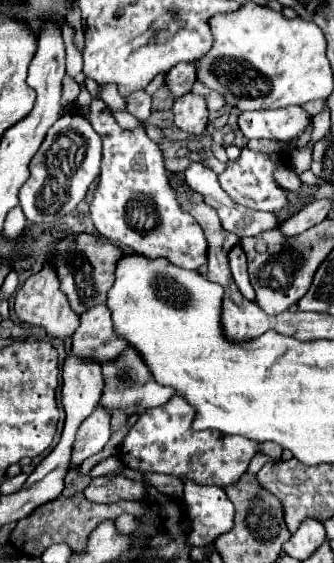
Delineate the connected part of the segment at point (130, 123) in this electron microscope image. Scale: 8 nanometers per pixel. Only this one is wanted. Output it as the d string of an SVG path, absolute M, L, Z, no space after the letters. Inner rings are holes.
M120 110L120 112L112 112L112 116L116 118L116 122L122 126L122 128L126 128L126 130L134 130L140 122L132 116L132 114L128 114L126 110Z

